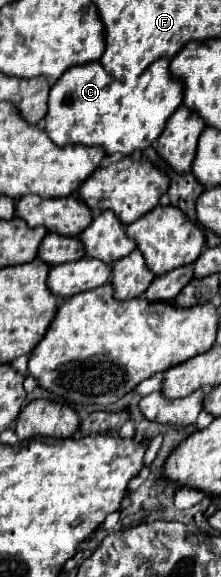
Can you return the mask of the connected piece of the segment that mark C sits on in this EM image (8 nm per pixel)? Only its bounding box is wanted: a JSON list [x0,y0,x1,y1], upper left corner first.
[44,61,182,155]

